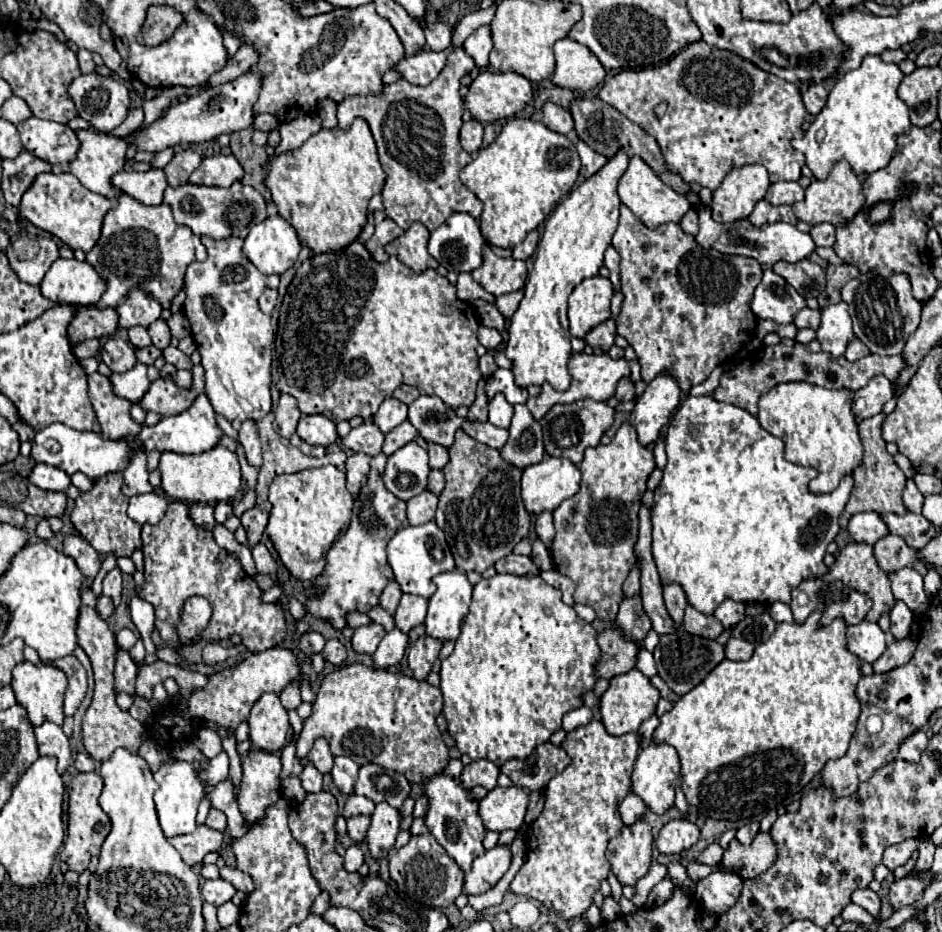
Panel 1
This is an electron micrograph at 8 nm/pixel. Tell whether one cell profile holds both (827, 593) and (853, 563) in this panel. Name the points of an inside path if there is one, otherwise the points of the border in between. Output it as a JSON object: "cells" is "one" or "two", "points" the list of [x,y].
{"cells":"two","points":[[820,578],[828,583],[841,581],[845,586],[869,595],[869,598],[872,600],[872,608],[869,610],[866,619]]}

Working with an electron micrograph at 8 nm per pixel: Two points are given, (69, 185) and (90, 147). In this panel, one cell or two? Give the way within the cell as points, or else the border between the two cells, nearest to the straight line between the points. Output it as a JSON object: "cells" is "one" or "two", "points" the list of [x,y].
{"cells":"two","points":[[66,169],[91,192],[116,199]]}

